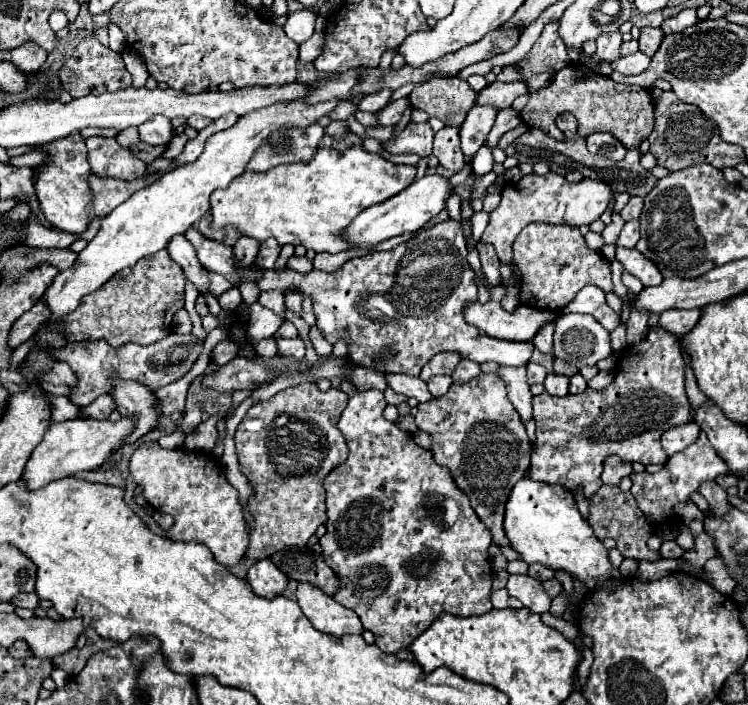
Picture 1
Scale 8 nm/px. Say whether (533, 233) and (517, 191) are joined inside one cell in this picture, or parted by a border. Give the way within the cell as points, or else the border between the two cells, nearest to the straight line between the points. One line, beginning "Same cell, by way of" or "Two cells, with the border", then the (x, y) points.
Two cells, with the border (519, 289), (522, 287), (520, 271), (513, 259), (513, 243), (516, 241), (518, 234), (528, 224), (533, 223), (533, 221), (578, 227)

